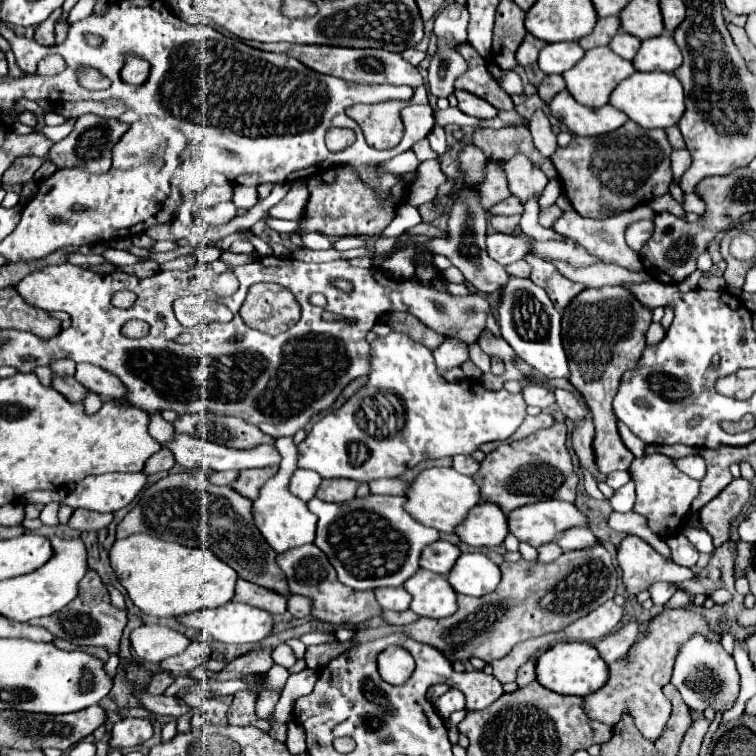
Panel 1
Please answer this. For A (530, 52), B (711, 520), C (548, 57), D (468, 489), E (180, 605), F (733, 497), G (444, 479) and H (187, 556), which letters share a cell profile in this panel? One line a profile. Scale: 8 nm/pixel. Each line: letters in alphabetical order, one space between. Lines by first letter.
A
B F
C
D G
E H

